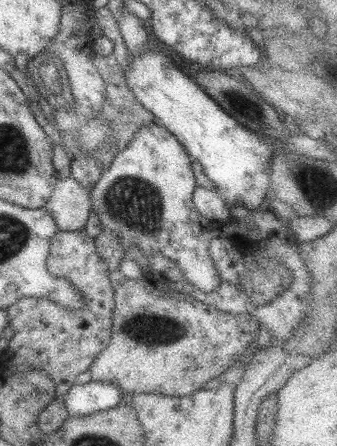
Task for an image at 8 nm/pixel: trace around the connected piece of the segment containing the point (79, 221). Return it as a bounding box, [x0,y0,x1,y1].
[43,175,90,231]

